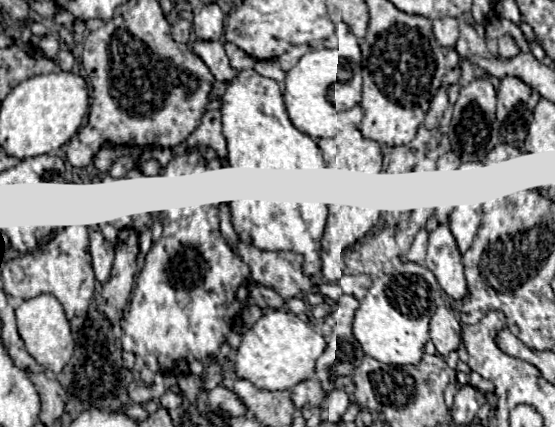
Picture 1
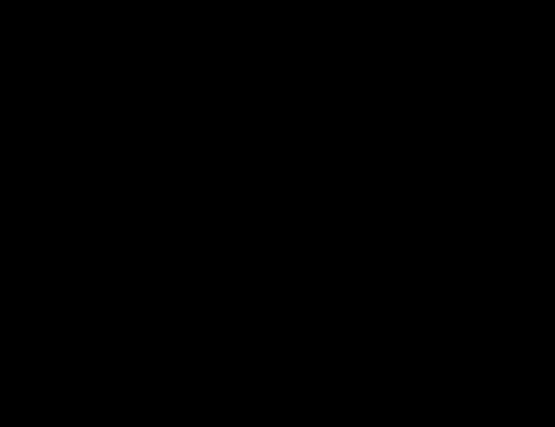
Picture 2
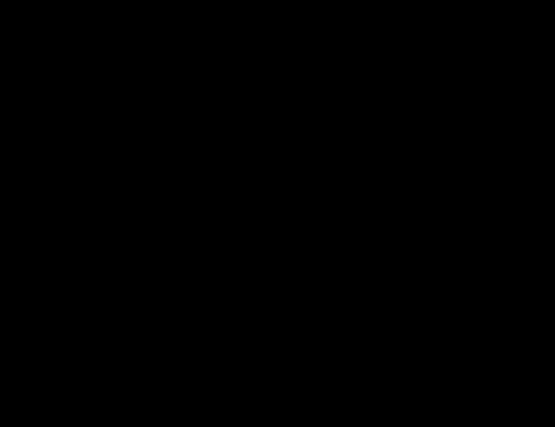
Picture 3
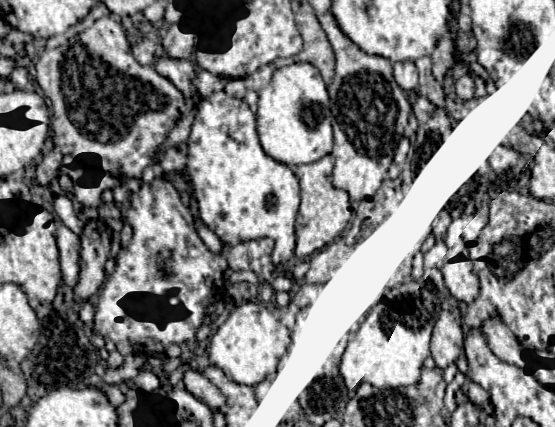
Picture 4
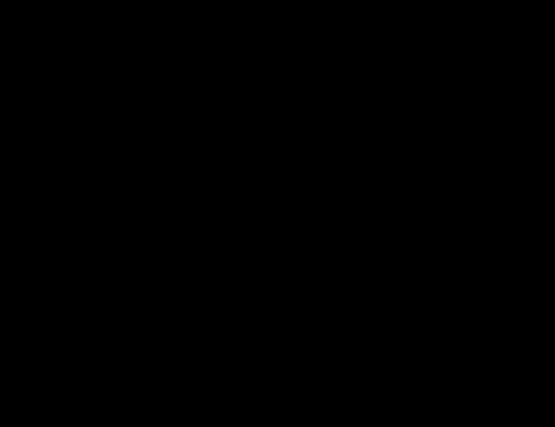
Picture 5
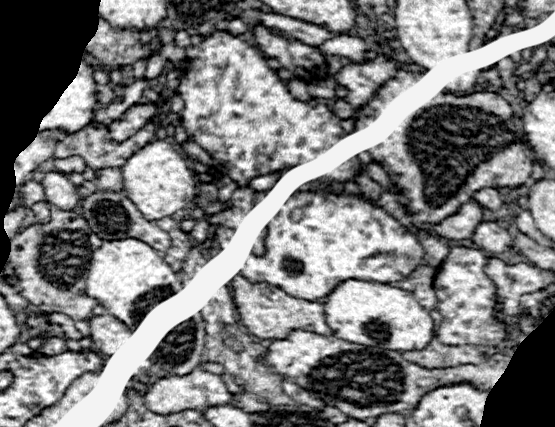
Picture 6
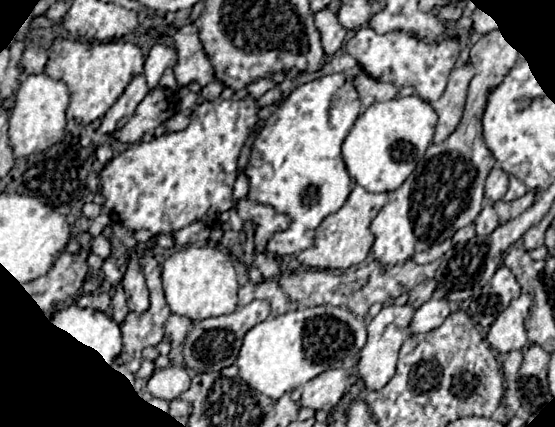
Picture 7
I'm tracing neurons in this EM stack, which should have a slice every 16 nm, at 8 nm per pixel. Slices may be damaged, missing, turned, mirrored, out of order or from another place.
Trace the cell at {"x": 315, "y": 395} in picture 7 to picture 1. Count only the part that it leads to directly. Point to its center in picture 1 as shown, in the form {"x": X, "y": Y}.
{"x": 445, "y": 332}

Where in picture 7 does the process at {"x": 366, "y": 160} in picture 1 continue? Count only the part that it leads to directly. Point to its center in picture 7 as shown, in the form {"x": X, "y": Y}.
{"x": 343, "y": 240}

